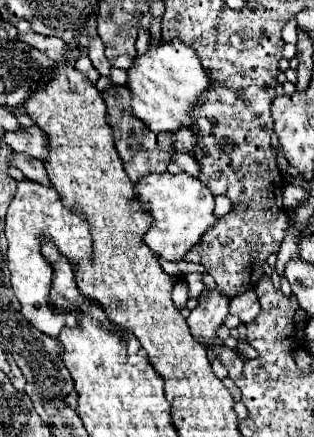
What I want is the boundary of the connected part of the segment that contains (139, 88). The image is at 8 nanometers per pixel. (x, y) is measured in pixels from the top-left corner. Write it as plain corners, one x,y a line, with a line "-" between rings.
180,40
158,42
146,54
138,54
128,70
128,88
132,90
132,112
152,132
176,132
194,126
194,110
200,96
212,90
210,76
202,70
198,54

